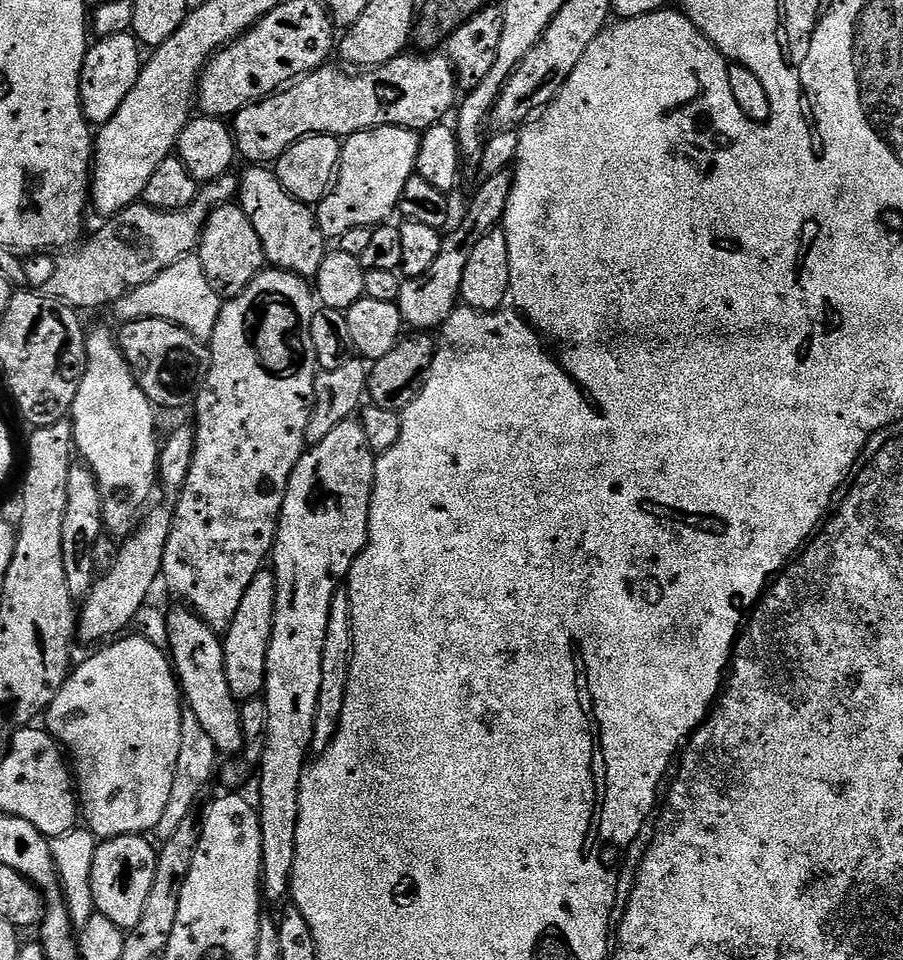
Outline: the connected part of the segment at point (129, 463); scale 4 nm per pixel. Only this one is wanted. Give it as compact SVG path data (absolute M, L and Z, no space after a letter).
M96 328L87 333L86 339L88 365L72 403L72 439L75 451L84 455L100 487L105 529L113 537L124 538L137 527L149 507L152 491L158 488L162 449L162 436L156 433L158 412L137 386L132 367L120 353L117 337Z

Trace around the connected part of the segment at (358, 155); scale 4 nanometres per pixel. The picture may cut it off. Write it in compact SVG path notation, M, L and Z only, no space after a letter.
M382 126L365 132L356 132L343 141L340 149L340 166L332 191L314 208L316 225L325 237L339 238L346 234L346 230L379 226L391 217L388 216L391 212L395 213L399 209L406 182L410 182L410 178L416 175L416 163L420 160L420 137L421 133L411 128Z

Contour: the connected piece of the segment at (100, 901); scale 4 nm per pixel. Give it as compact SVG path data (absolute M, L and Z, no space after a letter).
M147 835L115 836L100 840L94 854L94 866L90 872L96 911L110 918L114 926L125 930L138 926L142 912L146 910L146 898L150 898L150 886L154 886L157 849L152 848Z

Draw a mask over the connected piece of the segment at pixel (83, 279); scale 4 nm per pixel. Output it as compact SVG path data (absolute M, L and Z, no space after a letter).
M229 174L205 183L189 208L163 212L143 202L123 208L115 216L105 219L104 225L92 237L89 235L79 246L57 255L60 257L42 287L43 295L61 300L77 310L115 305L127 292L146 286L146 282L158 278L158 274L174 266L174 262L193 255L200 247L210 214L215 208L233 203L239 191L239 179Z

